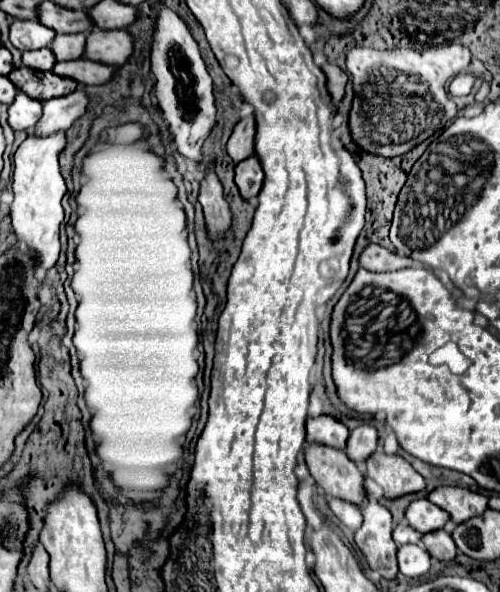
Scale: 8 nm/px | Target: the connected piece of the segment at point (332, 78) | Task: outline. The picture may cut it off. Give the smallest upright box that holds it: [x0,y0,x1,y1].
[322,63,348,103]

